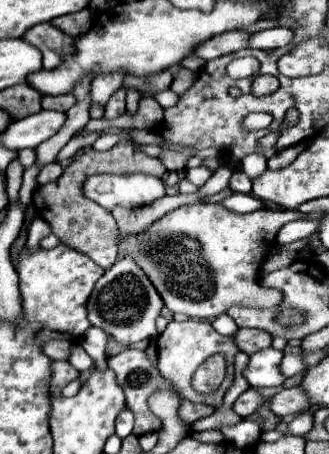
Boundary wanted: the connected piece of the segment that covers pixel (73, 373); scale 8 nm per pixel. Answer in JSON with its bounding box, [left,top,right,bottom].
[50,361,80,397]

